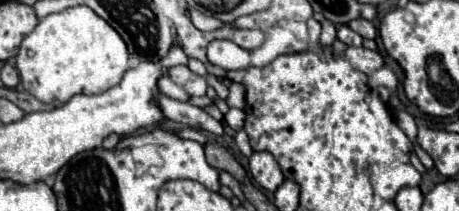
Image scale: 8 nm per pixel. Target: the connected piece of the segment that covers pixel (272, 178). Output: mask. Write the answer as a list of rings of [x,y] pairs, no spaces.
[[[254,152],[250,156],[250,174],[268,192],[276,192],[284,182],[284,174],[270,152]]]

